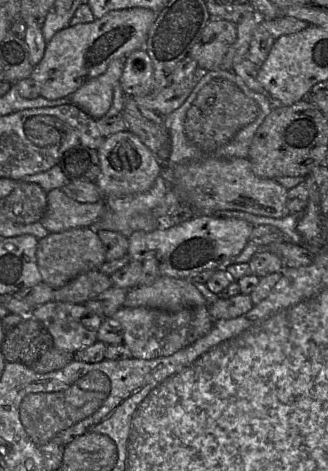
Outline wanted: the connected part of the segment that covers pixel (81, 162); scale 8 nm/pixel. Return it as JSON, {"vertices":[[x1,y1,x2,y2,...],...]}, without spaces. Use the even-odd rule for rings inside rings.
{"vertices":[[77,146,66,151,58,165,70,182,95,182,100,174,98,151]]}

